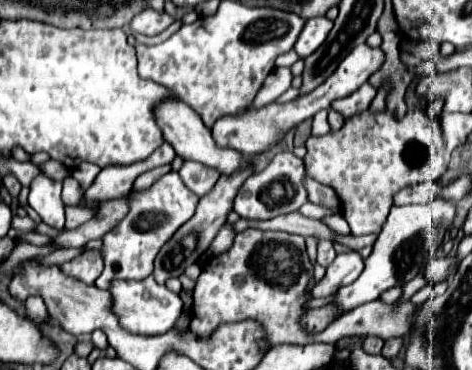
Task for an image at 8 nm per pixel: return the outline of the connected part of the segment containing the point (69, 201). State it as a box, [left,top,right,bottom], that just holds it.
[63,176,101,210]

